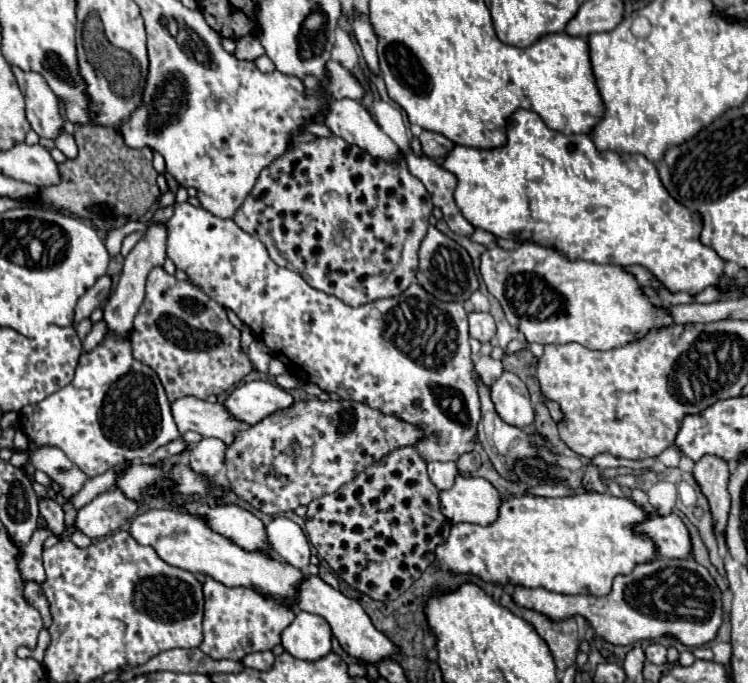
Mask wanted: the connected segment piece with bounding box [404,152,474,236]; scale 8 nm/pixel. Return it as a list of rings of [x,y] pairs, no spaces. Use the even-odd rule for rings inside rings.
[[[406,152],[404,160],[406,160],[410,174],[416,176],[430,192],[434,206],[438,206],[442,210],[444,220],[450,226],[450,230],[456,234],[462,234],[462,236],[470,236],[474,232],[474,226],[462,216],[460,208],[454,202],[456,176],[426,156],[420,158],[412,152]]]

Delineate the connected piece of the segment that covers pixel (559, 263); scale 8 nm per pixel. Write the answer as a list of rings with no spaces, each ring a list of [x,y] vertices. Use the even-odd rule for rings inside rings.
[[[522,244],[514,250],[502,250],[498,246],[488,248],[482,254],[480,272],[490,294],[496,296],[502,304],[510,326],[518,328],[530,344],[538,342],[546,346],[578,342],[590,350],[612,350],[644,338],[652,328],[668,328],[674,324],[672,314],[666,308],[656,306],[642,292],[642,286],[636,282],[636,278],[618,264],[594,264],[584,260],[570,262],[550,248],[538,244]]]

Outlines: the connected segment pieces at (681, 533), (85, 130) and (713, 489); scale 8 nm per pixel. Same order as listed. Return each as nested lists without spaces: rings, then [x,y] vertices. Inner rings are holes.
[[[676,514],[648,518],[646,522],[638,524],[636,530],[648,534],[654,540],[660,556],[668,556],[668,558],[690,558],[692,556],[690,532]]]
[[[78,126],[76,128],[78,156],[60,164],[62,182],[58,186],[40,188],[38,202],[46,208],[66,210],[88,220],[100,234],[122,228],[130,220],[140,220],[152,206],[158,204],[160,190],[156,186],[156,170],[152,166],[152,150],[132,150],[124,144],[114,128]]]
[[[702,456],[694,464],[694,478],[710,502],[712,516],[716,522],[714,532],[716,532],[716,536],[722,536],[724,528],[726,528],[726,520],[728,520],[728,510],[730,510],[728,462],[720,460],[718,456]]]

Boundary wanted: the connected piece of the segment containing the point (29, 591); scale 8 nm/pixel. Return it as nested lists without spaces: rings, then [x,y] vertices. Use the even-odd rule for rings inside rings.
[[[26,582],[24,586],[24,598],[42,614],[42,620],[44,620],[44,626],[50,626],[52,624],[52,616],[50,616],[50,608],[48,608],[48,600],[40,588],[38,582]]]

